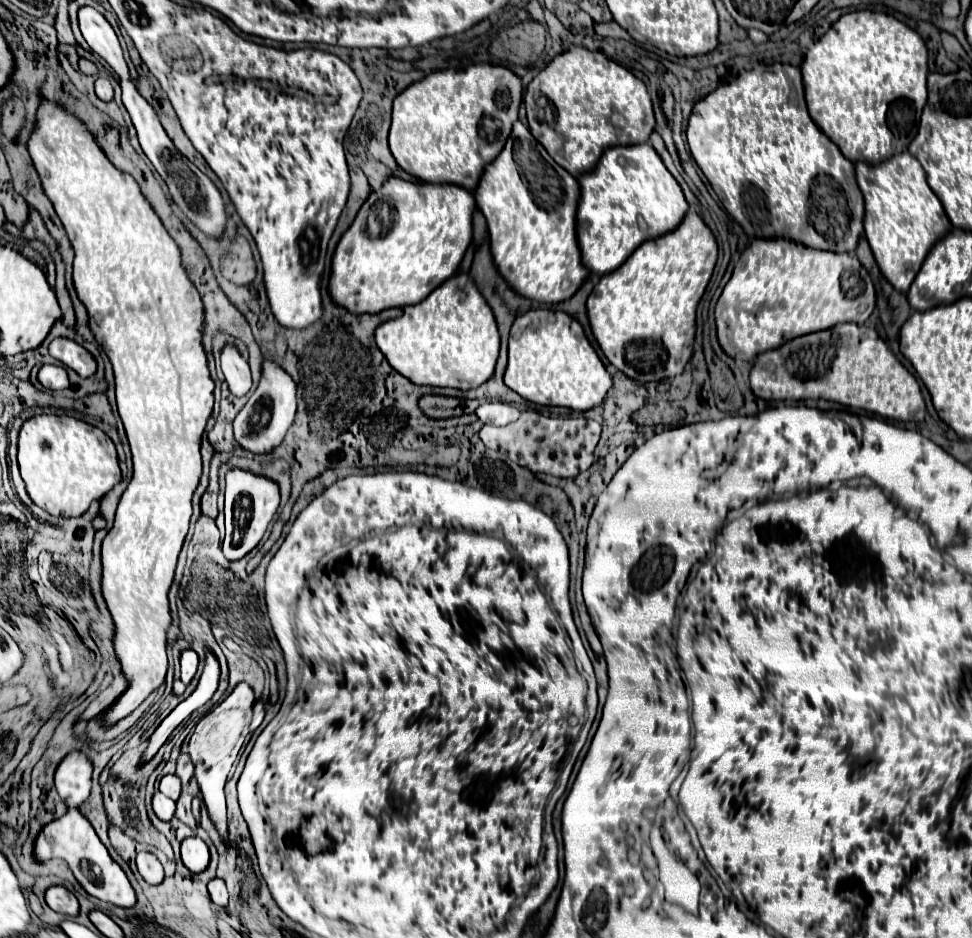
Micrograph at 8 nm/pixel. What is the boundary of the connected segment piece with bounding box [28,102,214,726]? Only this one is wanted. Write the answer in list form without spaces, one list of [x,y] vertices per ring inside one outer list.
[[[52,102],[42,104],[42,108],[38,110],[38,124],[36,130],[28,142],[28,150],[30,156],[34,160],[34,166],[40,174],[42,180],[42,188],[44,194],[48,196],[48,200],[52,202],[58,218],[62,220],[68,238],[74,246],[74,286],[78,296],[82,298],[82,302],[86,304],[88,316],[90,316],[90,330],[96,338],[96,342],[104,348],[104,352],[108,354],[112,366],[114,366],[114,378],[116,378],[116,400],[118,400],[118,412],[120,418],[124,422],[128,440],[130,440],[130,448],[132,448],[132,460],[134,460],[134,476],[126,488],[126,492],[120,498],[118,504],[118,512],[116,512],[116,520],[114,526],[110,528],[110,532],[106,534],[104,542],[102,542],[102,580],[100,580],[100,588],[102,588],[102,596],[104,602],[110,610],[112,622],[114,622],[114,654],[122,666],[122,676],[126,680],[126,690],[110,704],[110,708],[102,714],[102,726],[114,726],[118,720],[122,720],[124,716],[128,716],[132,710],[136,710],[154,690],[158,690],[166,678],[166,668],[168,668],[168,660],[166,660],[166,632],[170,628],[170,606],[168,606],[168,590],[172,586],[174,580],[174,568],[176,568],[176,558],[180,554],[182,542],[188,534],[188,524],[190,524],[190,516],[192,516],[192,494],[200,484],[200,476],[202,476],[202,456],[200,456],[200,442],[202,442],[202,434],[206,428],[208,418],[212,416],[212,406],[214,406],[214,382],[210,378],[208,372],[208,360],[206,360],[206,352],[202,346],[202,334],[204,334],[204,306],[200,300],[198,290],[194,288],[194,284],[188,280],[186,270],[182,268],[182,260],[180,260],[180,250],[174,244],[174,240],[170,238],[170,234],[166,232],[166,228],[162,226],[160,218],[154,214],[154,210],[150,208],[150,204],[146,202],[146,198],[142,196],[142,192],[138,190],[138,184],[134,182],[134,178],[122,170],[118,170],[116,166],[110,164],[110,160],[104,156],[104,152],[100,150],[100,146],[94,142],[94,136],[88,132],[88,128],[74,118],[72,114],[68,114],[66,110],[58,108]]]

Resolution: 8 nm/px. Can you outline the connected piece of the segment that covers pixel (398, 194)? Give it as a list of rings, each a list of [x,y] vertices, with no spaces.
[[[388,178],[382,188],[372,192],[362,204],[360,212],[356,214],[360,220],[350,224],[334,250],[328,286],[330,296],[334,296],[334,304],[354,314],[378,314],[392,306],[396,308],[422,302],[436,286],[440,286],[456,272],[472,240],[472,212],[474,196],[460,186],[420,182],[414,184],[400,178]]]

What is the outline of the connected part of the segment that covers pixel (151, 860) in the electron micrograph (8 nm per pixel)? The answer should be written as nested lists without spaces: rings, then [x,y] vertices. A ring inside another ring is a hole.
[[[140,852],[136,856],[136,866],[138,866],[138,872],[140,876],[152,884],[152,886],[158,886],[162,880],[164,880],[164,870],[162,870],[162,864],[158,862],[158,858],[154,854],[148,854],[148,852]]]

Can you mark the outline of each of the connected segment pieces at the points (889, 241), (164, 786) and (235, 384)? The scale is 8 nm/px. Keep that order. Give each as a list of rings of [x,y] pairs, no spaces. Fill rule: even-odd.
[[[910,152],[892,156],[876,166],[858,162],[856,180],[866,200],[864,234],[878,268],[896,290],[908,292],[930,248],[952,228],[942,202],[930,190],[922,164]]]
[[[166,774],[160,780],[160,792],[164,792],[168,798],[178,800],[180,798],[180,790],[182,790],[182,784],[180,784],[180,778],[176,774]]]
[[[224,346],[220,360],[222,360],[222,372],[230,394],[236,398],[244,396],[252,386],[248,362],[240,356],[240,352],[234,346]]]

